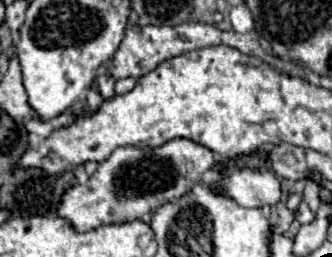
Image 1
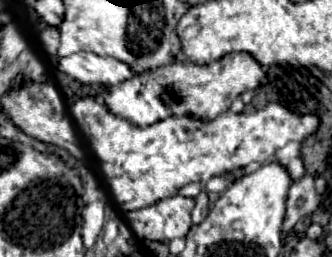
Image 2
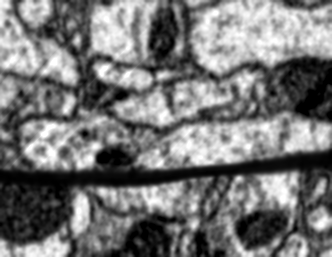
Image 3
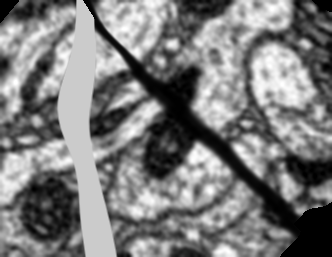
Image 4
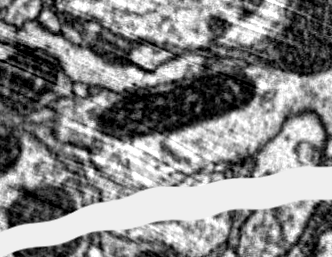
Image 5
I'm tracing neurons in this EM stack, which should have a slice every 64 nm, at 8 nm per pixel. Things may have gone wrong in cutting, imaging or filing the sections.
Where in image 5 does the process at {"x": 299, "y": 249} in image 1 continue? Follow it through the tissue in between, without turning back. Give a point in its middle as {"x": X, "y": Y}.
{"x": 27, "y": 6}

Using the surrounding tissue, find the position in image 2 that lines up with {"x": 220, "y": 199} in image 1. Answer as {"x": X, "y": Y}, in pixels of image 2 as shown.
{"x": 109, "y": 59}

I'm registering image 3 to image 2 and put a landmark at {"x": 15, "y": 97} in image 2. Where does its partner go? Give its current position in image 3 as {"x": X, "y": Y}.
{"x": 8, "y": 121}

